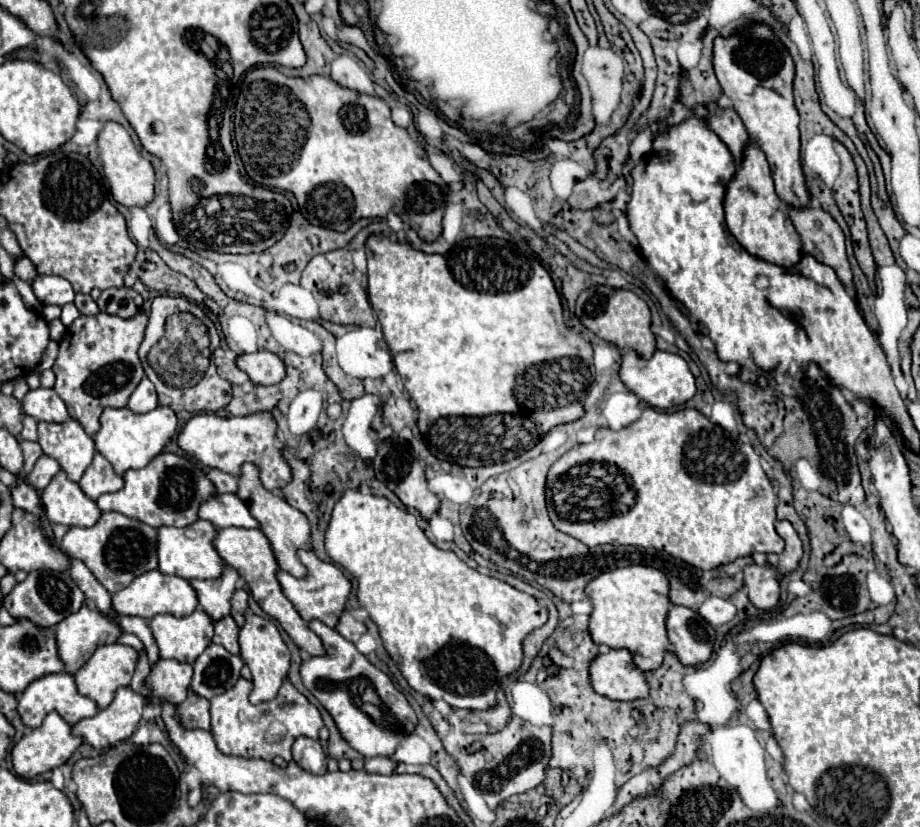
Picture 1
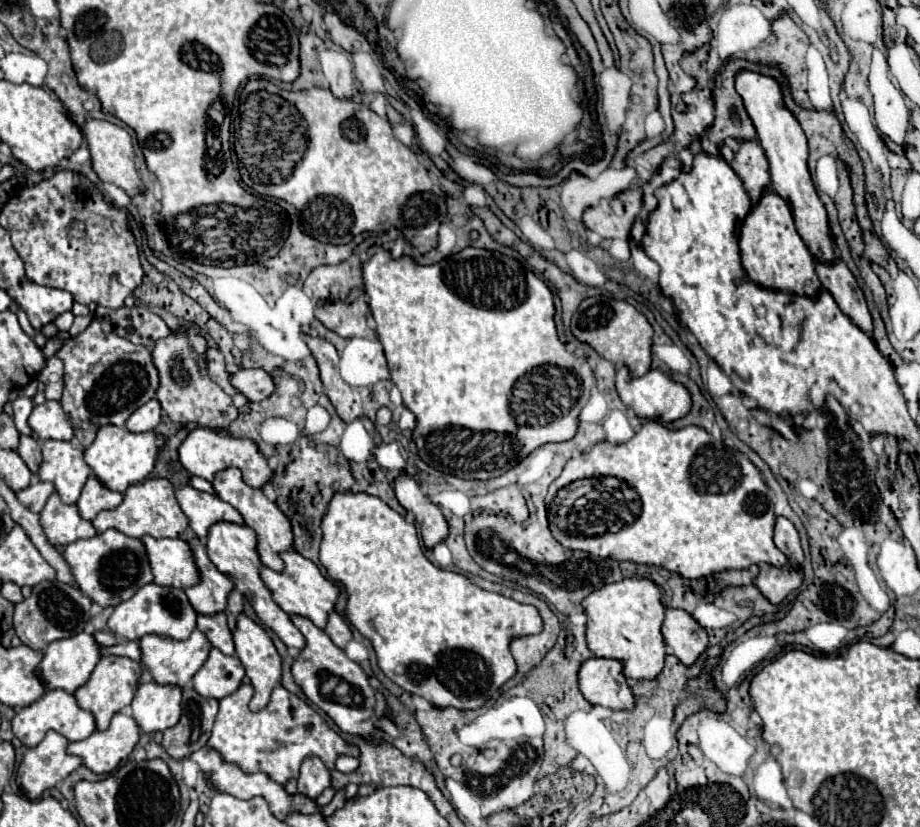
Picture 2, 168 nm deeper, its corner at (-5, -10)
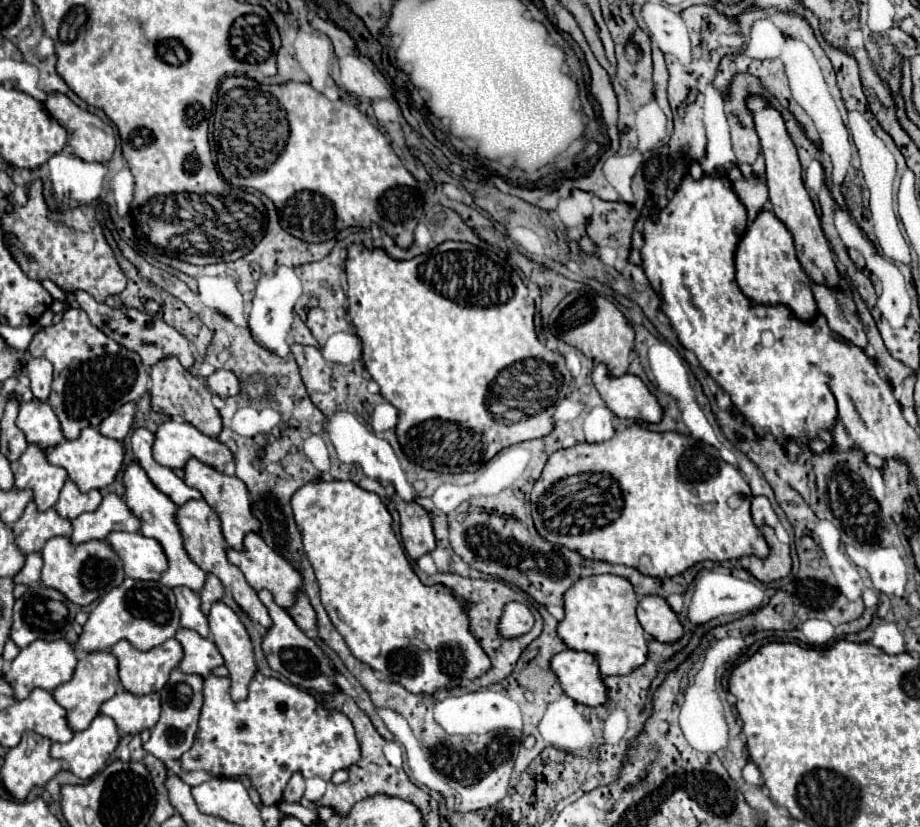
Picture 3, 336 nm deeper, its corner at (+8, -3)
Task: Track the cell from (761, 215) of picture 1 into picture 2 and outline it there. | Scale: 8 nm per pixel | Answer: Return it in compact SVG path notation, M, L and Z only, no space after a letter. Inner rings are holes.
M771 188L763 190L759 202L745 216L739 230L739 248L741 248L741 260L745 272L753 282L765 288L811 296L811 298L815 298L817 290L821 288L821 282L815 274L813 256L795 230L789 204Z

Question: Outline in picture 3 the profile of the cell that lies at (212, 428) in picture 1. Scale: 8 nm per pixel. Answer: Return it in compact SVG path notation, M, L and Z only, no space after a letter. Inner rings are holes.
M168 419L164 423L158 425L156 433L154 433L154 445L152 445L152 455L154 459L170 469L182 469L186 465L188 459L198 459L218 471L224 469L224 463L232 459L232 453L228 451L228 447L224 447L218 439L208 437L204 433L200 433L192 423L188 421L176 421L176 419Z

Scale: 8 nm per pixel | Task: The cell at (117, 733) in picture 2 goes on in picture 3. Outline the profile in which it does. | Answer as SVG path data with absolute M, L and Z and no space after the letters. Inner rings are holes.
M98 715L88 729L74 733L72 741L52 743L50 755L66 761L68 771L76 777L92 779L106 767L118 741L120 735L116 731L116 723L112 723L106 715Z

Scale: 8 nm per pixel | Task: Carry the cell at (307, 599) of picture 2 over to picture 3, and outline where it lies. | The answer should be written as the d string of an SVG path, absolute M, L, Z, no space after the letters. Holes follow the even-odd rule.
M256 533L244 535L244 551L236 551L236 549L228 547L226 557L232 565L236 565L244 573L244 577L252 589L256 589L256 591L268 589L280 607L290 607L296 601L296 595L300 593L300 583L302 583L300 573L284 557L276 555L276 551L272 551L264 543L264 539L260 539L260 535L256 535Z

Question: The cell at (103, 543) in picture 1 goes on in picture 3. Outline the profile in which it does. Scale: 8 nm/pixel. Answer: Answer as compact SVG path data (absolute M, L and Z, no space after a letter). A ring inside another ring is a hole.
M54 537L44 545L40 555L44 561L42 575L40 575L42 585L60 591L68 601L80 607L86 607L92 601L98 601L112 587L118 587L124 581L122 563L120 559L116 559L116 553L108 547L104 539L102 541L94 539L82 545L72 545L68 537Z

